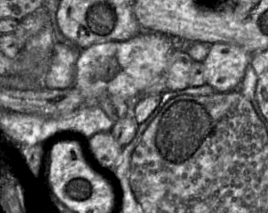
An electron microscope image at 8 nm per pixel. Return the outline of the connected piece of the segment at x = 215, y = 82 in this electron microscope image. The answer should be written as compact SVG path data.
M214 43L203 60L206 84L217 93L237 89L250 65L252 53L231 43Z

